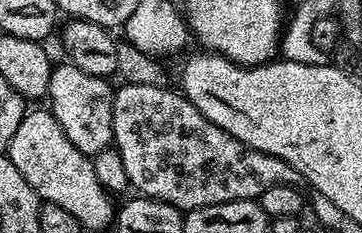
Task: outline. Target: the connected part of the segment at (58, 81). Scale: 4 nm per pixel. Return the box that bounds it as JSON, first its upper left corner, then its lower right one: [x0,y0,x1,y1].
[47,64,113,155]

